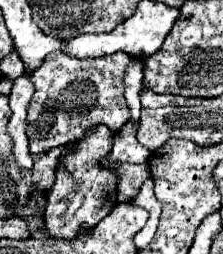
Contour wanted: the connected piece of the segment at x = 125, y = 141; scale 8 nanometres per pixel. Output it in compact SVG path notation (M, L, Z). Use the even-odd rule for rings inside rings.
M124 124L118 132L118 136L116 136L116 142L114 142L114 148L112 148L110 156L116 162L112 172L116 176L120 176L120 166L122 164L144 164L150 156L150 150L144 150L144 146L140 146L136 142L136 126Z

